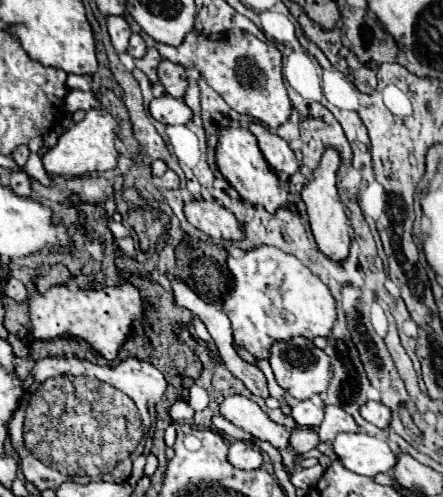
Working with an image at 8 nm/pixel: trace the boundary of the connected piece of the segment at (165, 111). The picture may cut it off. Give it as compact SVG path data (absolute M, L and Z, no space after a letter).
M168 95L152 99L150 115L160 123L176 123L176 125L188 123L192 119L192 111L188 109L188 105L180 99L168 97Z

